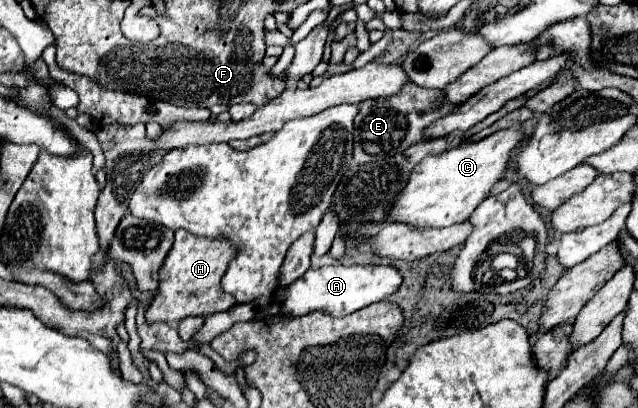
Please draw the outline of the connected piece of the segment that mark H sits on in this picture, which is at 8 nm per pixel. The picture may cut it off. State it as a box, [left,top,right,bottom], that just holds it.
[145,230,235,322]

